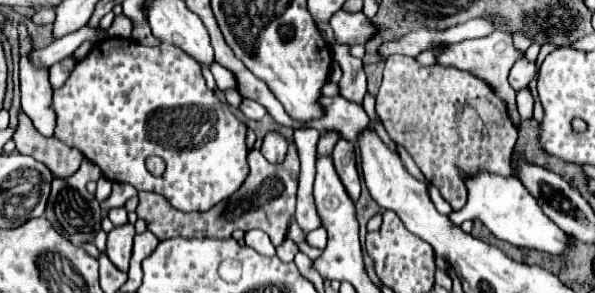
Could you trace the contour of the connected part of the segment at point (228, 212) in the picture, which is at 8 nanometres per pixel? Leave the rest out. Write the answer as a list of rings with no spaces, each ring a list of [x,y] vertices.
[[[290,141],[284,163],[268,163],[258,149],[252,149],[248,153],[248,165],[250,165],[250,173],[248,173],[244,185],[240,185],[240,189],[230,197],[228,207],[226,207],[226,201],[220,201],[210,211],[186,213],[186,211],[176,211],[166,199],[162,199],[162,195],[156,195],[152,191],[140,191],[138,193],[140,203],[138,203],[136,213],[140,219],[144,219],[148,223],[148,231],[152,231],[160,241],[170,239],[170,237],[226,239],[236,229],[242,229],[242,231],[262,229],[268,233],[272,245],[278,247],[286,239],[288,223],[294,217],[296,187],[298,187],[298,173],[300,173],[296,143]]]

